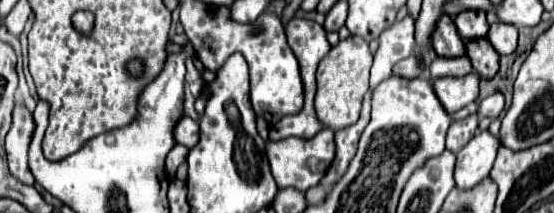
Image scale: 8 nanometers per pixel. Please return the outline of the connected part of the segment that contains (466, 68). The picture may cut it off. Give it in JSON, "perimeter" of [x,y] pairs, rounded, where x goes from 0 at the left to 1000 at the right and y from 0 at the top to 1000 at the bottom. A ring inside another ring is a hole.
{"perimeter":[[[787,268],[776,296],[776,352],[780,371],[794,371],[794,362],[841,362],[848,352],[856,324],[845,286],[845,268],[819,268],[819,277],[805,277],[805,268]]]}

